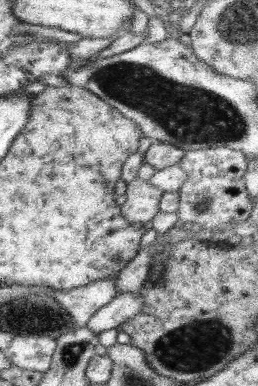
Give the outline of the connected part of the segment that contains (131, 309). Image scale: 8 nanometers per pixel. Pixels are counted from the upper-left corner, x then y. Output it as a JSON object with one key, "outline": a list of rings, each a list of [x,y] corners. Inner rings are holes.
{"outline":[[[122,292],[117,294],[110,303],[100,308],[88,320],[87,326],[97,334],[118,327],[128,319],[132,319],[142,308],[140,292]]]}

